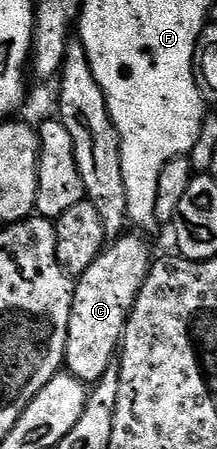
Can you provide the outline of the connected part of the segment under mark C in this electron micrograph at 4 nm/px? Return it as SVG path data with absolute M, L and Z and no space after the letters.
M124 234L110 246L104 247L93 266L89 266L89 270L78 277L69 318L65 368L84 384L96 385L116 359L127 320L131 317L152 267L150 246L139 236Z

